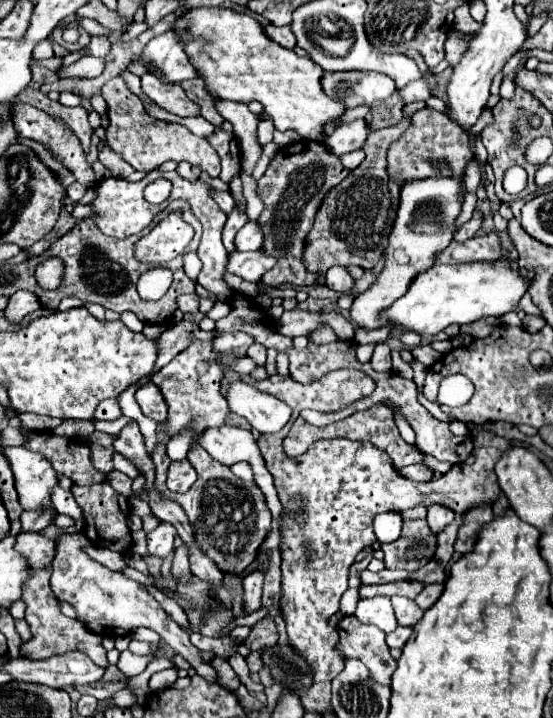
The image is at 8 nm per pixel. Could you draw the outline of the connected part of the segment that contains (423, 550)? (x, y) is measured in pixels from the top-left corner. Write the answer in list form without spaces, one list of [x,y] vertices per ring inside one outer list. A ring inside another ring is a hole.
[[[404,521],[402,535],[396,543],[382,545],[388,569],[416,571],[426,565],[436,553],[436,533],[426,521]]]

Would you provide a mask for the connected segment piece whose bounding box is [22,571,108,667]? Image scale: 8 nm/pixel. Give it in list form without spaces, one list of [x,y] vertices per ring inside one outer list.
[[[42,573],[40,575],[32,575],[32,579],[28,581],[28,587],[24,587],[24,603],[26,603],[26,621],[32,629],[32,639],[28,643],[22,645],[22,651],[26,653],[28,659],[48,659],[52,655],[62,655],[68,651],[82,651],[86,653],[96,665],[100,667],[108,667],[108,659],[106,659],[106,649],[102,647],[102,637],[88,631],[80,621],[66,617],[60,611],[58,599],[52,595],[50,589],[50,573]]]

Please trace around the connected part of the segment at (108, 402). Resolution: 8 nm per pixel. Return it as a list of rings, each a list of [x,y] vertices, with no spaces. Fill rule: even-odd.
[[[104,399],[104,403],[98,405],[92,421],[112,421],[112,419],[118,419],[122,413],[120,413],[120,405],[116,399]]]

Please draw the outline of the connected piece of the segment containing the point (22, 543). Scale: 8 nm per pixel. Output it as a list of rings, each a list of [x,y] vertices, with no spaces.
[[[24,531],[16,537],[16,545],[14,545],[26,559],[28,563],[48,563],[52,565],[56,547],[54,541],[40,535],[38,531]]]

